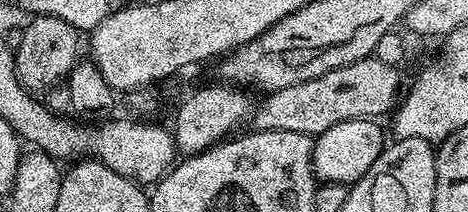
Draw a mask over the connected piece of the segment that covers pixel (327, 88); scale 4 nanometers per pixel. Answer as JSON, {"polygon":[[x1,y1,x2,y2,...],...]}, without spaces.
{"polygon":[[371,55,356,63,336,67,336,71,328,71,316,79,267,92,266,102,253,110,253,128,257,131,296,131,317,135,328,131,328,127,336,127,336,123,352,119,382,119,399,100,398,84,402,77,398,72,395,66,380,63,380,59]]}

